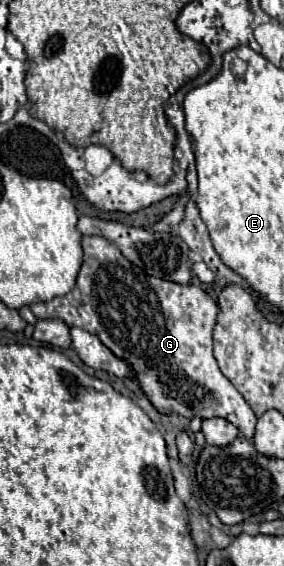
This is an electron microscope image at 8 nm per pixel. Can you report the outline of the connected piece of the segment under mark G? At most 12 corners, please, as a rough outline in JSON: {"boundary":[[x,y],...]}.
{"boundary":[[84,236],[32,304],[98,336],[160,414],[256,416],[212,356],[218,304]]}

